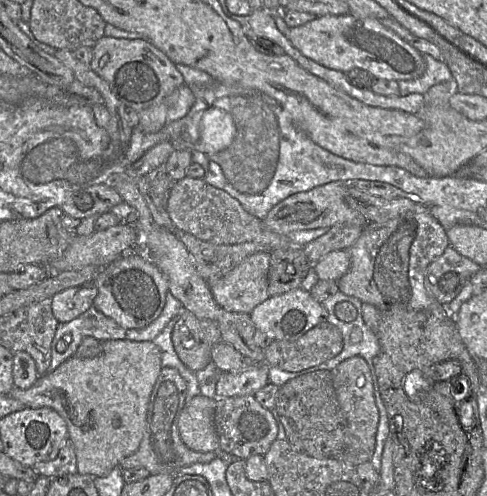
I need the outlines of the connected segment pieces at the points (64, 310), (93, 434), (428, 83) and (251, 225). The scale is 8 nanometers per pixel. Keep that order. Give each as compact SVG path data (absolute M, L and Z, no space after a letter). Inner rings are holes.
M93 280L55 294L51 298L55 318L62 323L79 317L93 305L97 293L98 288Z
M125 339L105 340L101 353L94 358L72 356L52 372L38 377L28 389L15 386L8 393L25 408L49 407L65 421L68 438L72 442L77 461L77 473L103 477L126 457L137 451L146 431L148 404L154 385L162 369L160 348L153 342L136 342Z
M427 54L422 56L426 66L424 74L417 79L398 81L401 96L412 93L424 95L432 86L453 80L451 71L443 60L437 60Z
M185 176L175 181L167 195L166 209L177 231L184 231L213 244L256 242L268 245L271 250L292 246L286 235L266 228L262 220L247 212L236 198L203 178Z

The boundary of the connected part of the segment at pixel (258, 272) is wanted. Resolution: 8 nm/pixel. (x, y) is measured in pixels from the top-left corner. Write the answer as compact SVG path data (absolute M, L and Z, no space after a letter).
M258 252L245 258L236 267L210 285L213 298L224 310L250 314L255 307L266 301L268 293L269 252Z

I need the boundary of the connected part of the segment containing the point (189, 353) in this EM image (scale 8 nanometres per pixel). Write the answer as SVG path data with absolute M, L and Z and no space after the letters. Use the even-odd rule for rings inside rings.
M184 307L172 331L173 347L182 363L197 372L211 360L212 347L222 341L216 321L196 317Z

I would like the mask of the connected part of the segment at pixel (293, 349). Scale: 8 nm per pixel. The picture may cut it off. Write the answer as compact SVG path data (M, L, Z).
M323 321L296 340L273 340L264 351L264 364L288 372L300 372L336 357L343 347L341 331Z

